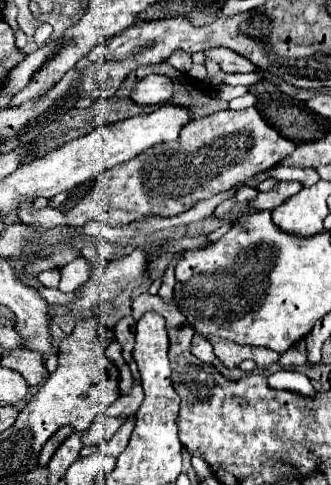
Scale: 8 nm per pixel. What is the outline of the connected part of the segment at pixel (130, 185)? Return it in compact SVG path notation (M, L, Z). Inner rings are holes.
M255 108L245 110L223 110L205 118L191 120L183 130L179 132L179 138L175 142L161 142L159 146L151 146L151 150L143 150L139 158L131 158L131 162L123 162L123 166L115 166L103 174L97 176L95 186L91 192L81 200L75 208L71 208L67 214L61 214L59 210L47 206L47 208L35 208L33 202L25 202L17 208L19 220L27 226L41 226L41 228L55 228L55 226L83 226L91 220L105 222L109 226L125 226L131 224L143 216L177 216L189 208L193 208L199 200L211 198L223 190L229 190L235 184L241 184L243 180L251 178L257 172L265 172L273 166L277 166L283 158L287 158L295 150L295 142L283 138L279 132L275 132L263 116Z

